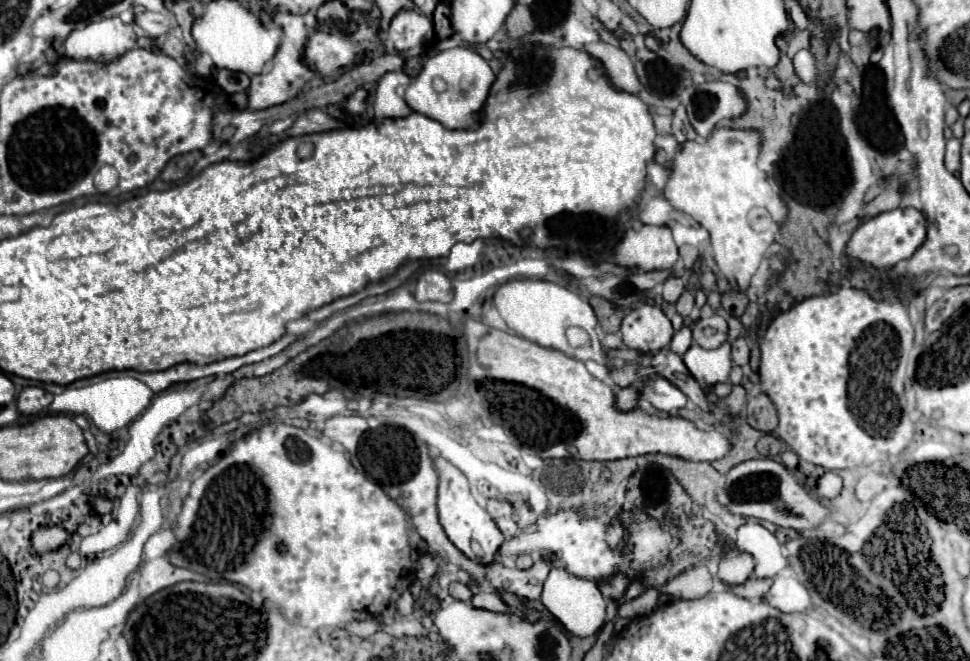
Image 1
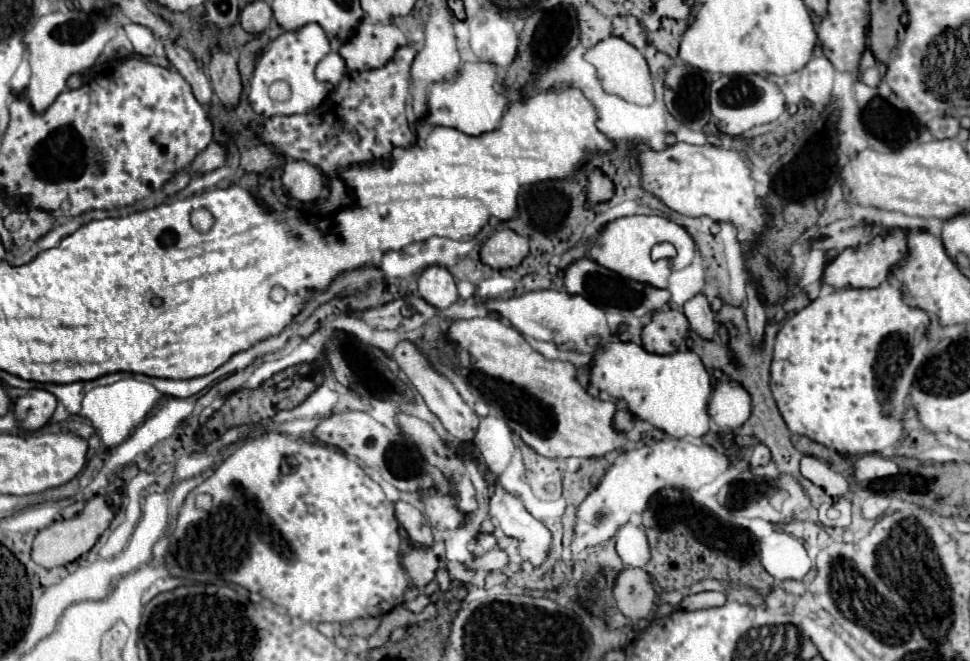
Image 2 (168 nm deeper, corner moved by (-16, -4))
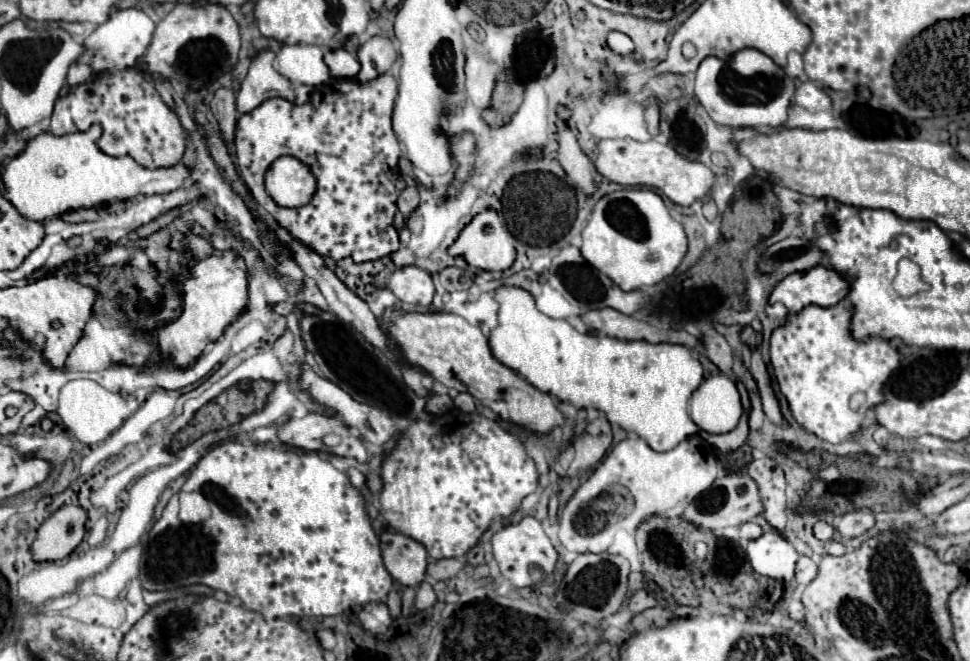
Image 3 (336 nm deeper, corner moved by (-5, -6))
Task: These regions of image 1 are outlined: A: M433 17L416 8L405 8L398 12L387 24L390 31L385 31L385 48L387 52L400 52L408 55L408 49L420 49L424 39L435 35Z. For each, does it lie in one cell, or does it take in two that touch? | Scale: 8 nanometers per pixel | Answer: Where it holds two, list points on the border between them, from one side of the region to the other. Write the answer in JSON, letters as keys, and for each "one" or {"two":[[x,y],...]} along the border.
{"A":"one"}

